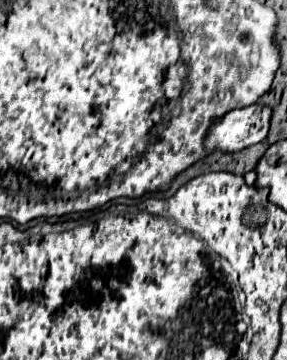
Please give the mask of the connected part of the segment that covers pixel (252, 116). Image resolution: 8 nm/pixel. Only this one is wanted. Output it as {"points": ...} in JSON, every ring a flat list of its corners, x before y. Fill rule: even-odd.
{"points":[[261,103,229,111,229,115,213,123,205,145,211,151,217,149,229,153,241,151,267,137,269,121,271,121,271,107]]}

